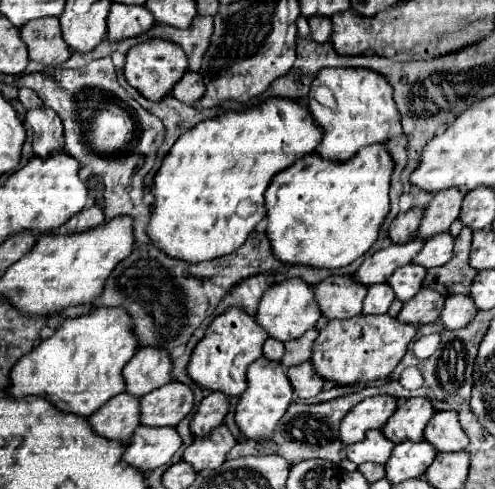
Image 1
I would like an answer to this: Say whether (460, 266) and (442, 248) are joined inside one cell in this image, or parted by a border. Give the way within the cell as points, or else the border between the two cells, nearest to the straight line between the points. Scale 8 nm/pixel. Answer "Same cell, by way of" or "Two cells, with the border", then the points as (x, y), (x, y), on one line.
Two cells, with the border (427, 269), (443, 266), (451, 260), (454, 251), (455, 238)

